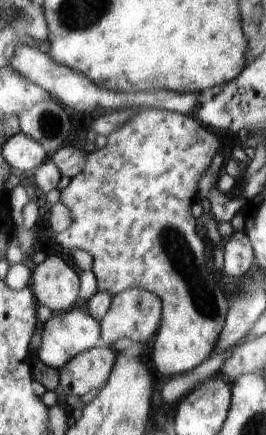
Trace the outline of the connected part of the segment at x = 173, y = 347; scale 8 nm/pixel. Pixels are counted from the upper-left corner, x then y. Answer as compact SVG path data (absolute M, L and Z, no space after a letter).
M154 107L137 109L136 114L121 128L108 135L108 142L101 149L96 149L92 154L85 156L85 165L82 172L71 178L68 186L61 190L61 200L71 212L72 224L61 233L57 233L58 245L63 246L65 249L80 249L88 252L93 258L93 265L91 271L96 276L97 292L111 291L112 295L122 292L124 289L138 287L153 292L156 296L160 297L162 303L162 318L160 326L155 332L156 340L154 340L154 351L150 354L151 362L155 365L158 374L162 374L164 378L171 378L177 375L183 375L192 369L195 369L202 361L208 358L216 350L222 330L225 328L224 320L226 316L226 300L222 289L216 286L216 280L212 276L212 272L206 266L206 254L204 254L204 242L198 238L196 234L196 220L190 212L192 202L196 200L196 184L200 174L206 172L206 168L212 162L212 156L216 154L220 142L218 138L208 132L202 124L198 124L194 120L194 116L184 116L182 113L175 113L166 109L155 109Z

